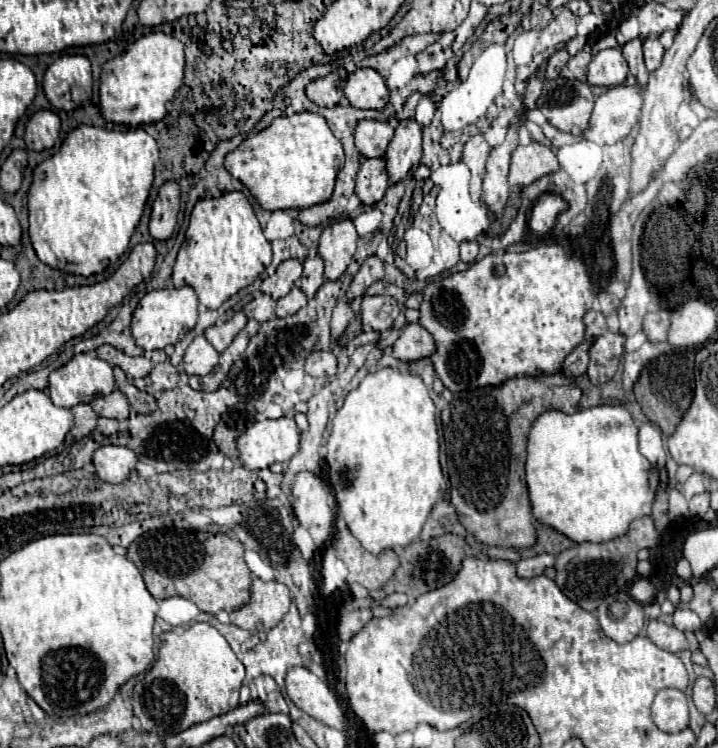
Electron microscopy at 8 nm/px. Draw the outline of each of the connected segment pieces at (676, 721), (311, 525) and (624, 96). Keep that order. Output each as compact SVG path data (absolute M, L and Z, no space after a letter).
M667 690L665 692L667 704L659 704L659 694L653 700L651 716L659 730L663 732L679 732L689 722L689 708L687 698L681 690Z
M299 472L291 488L293 514L305 526L313 540L321 546L333 532L333 506L331 492L323 476L313 472Z
M623 84L609 88L609 92L597 96L583 136L597 144L615 144L623 140L639 120L641 102L639 86Z

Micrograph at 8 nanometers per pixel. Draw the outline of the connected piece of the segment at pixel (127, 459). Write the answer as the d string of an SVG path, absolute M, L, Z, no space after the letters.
M99 446L93 454L95 474L103 482L123 482L135 468L137 456L125 446Z

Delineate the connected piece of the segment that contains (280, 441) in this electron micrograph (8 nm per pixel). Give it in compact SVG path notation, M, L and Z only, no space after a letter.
M293 418L261 420L237 438L239 460L247 470L261 470L273 462L287 462L299 450L299 430Z

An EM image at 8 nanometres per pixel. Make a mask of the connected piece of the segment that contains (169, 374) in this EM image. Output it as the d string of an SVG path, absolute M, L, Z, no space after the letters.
M161 362L161 364L155 364L153 370L145 376L145 378L137 378L133 380L133 384L143 390L143 392L149 392L149 394L159 394L163 390L169 390L169 388L175 388L177 386L177 380L179 380L179 370L169 362Z

